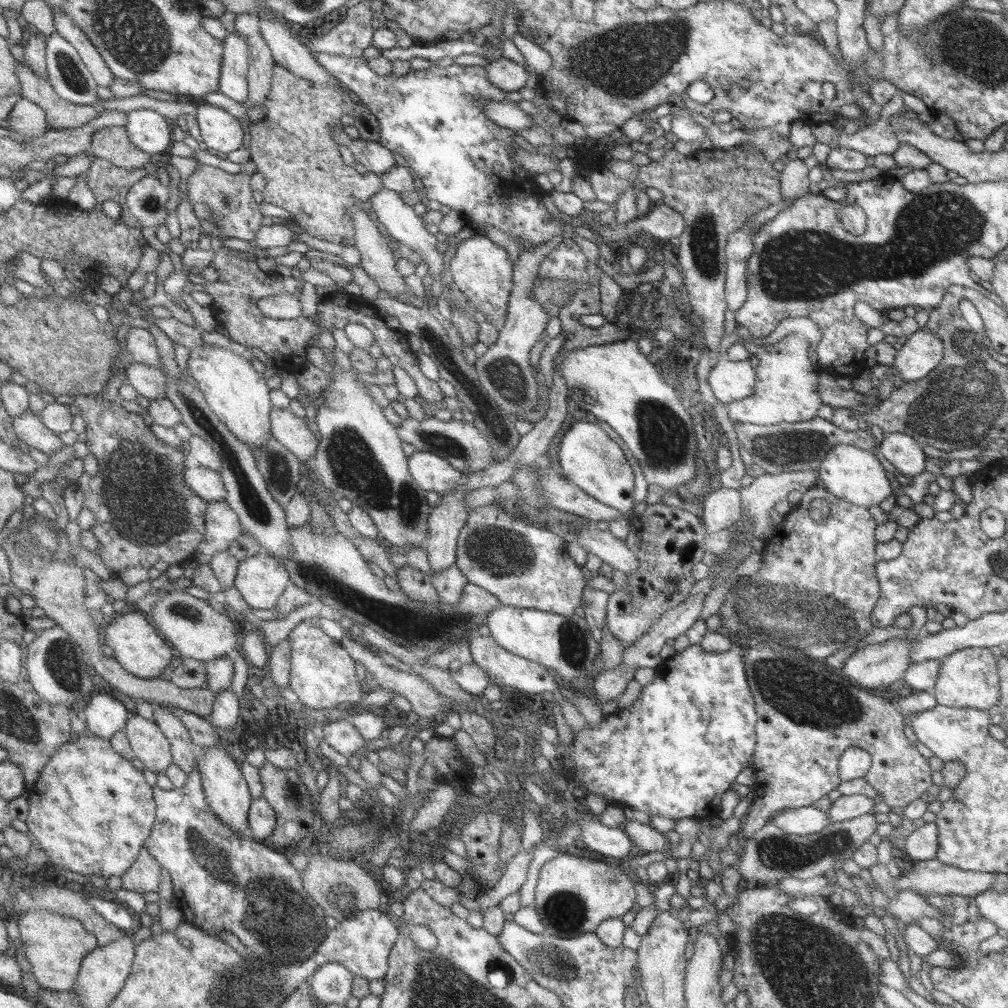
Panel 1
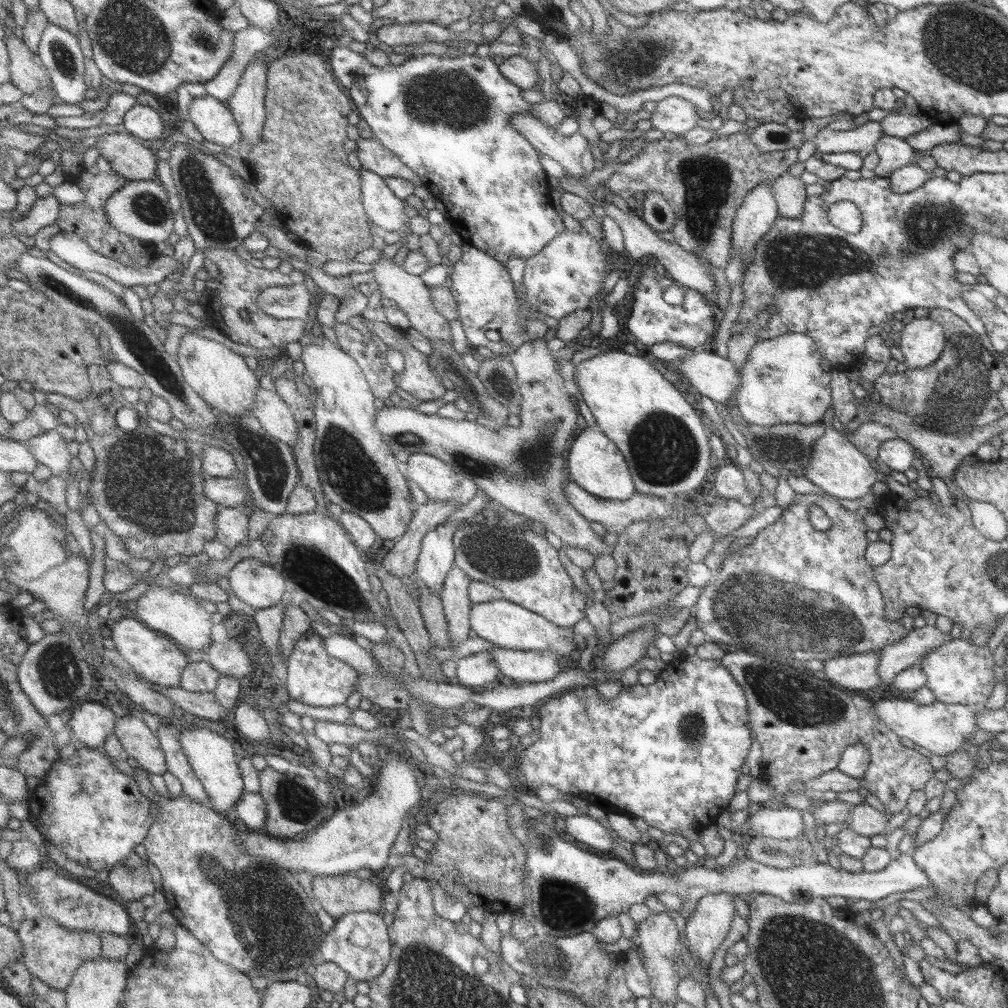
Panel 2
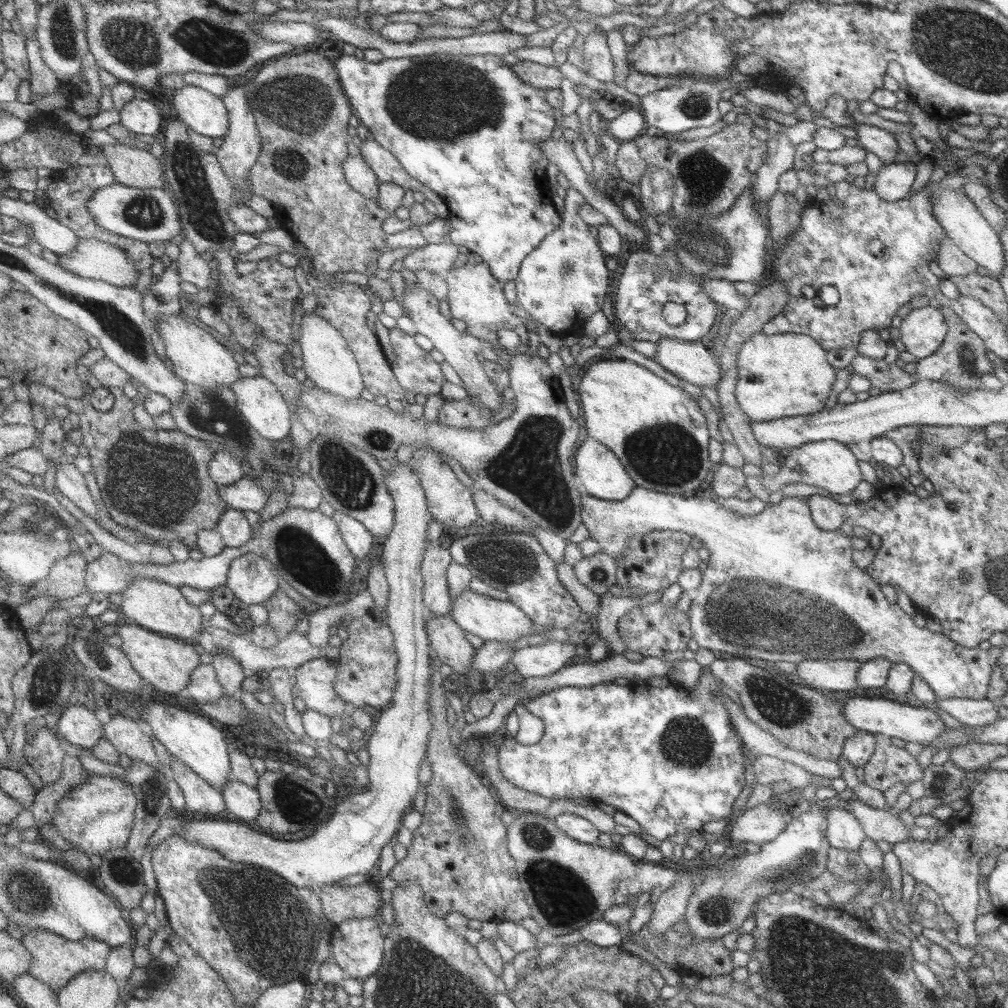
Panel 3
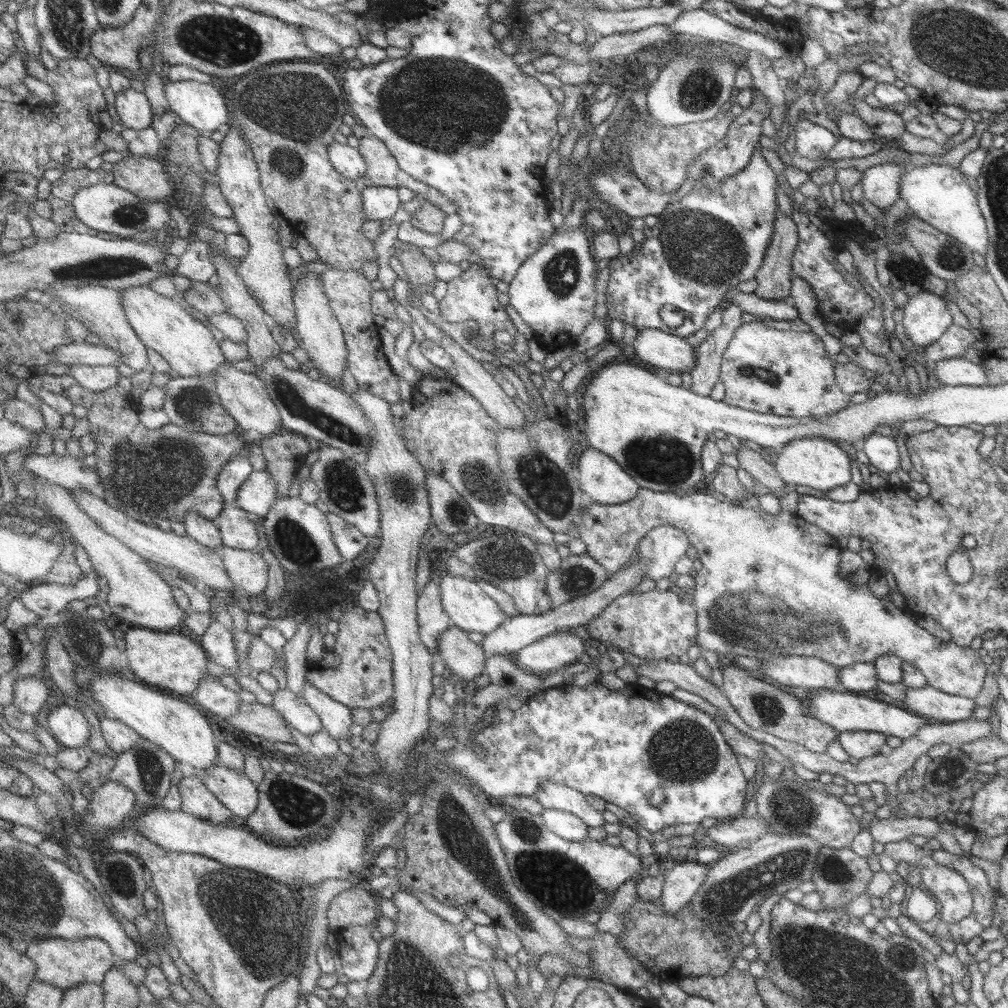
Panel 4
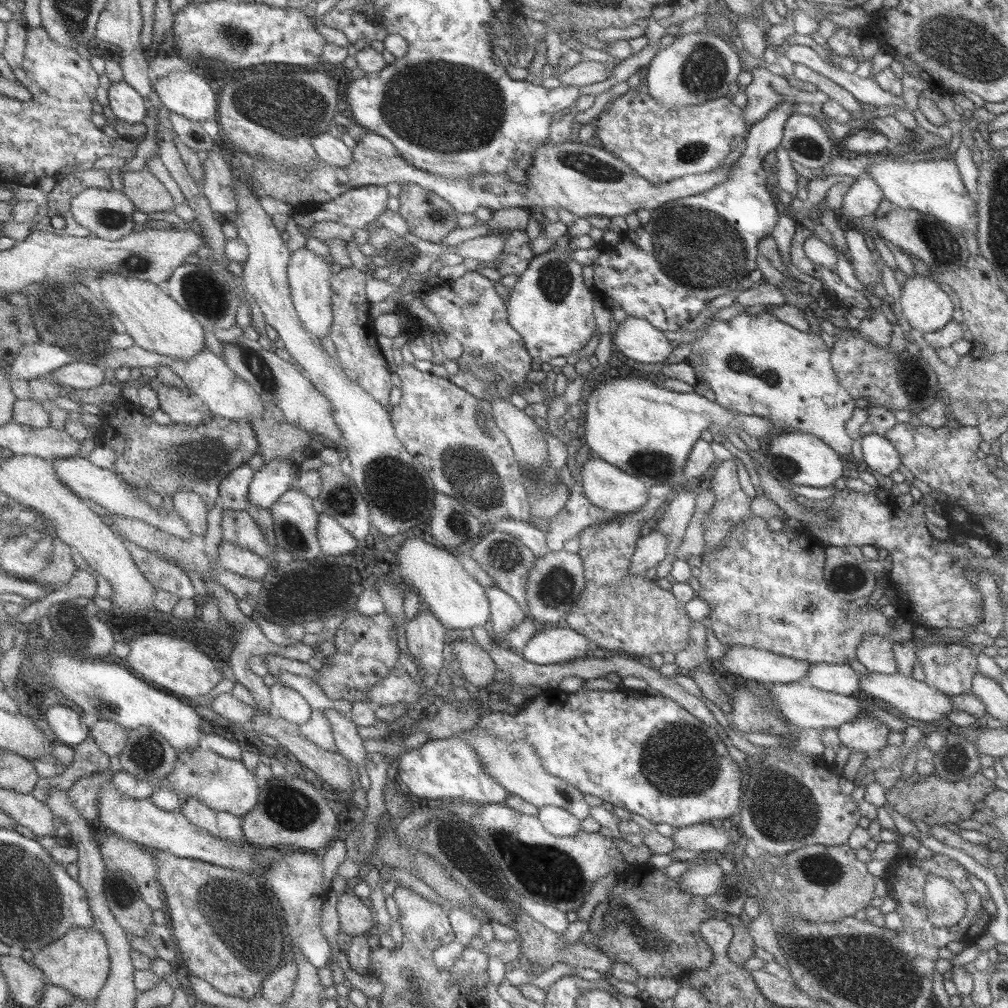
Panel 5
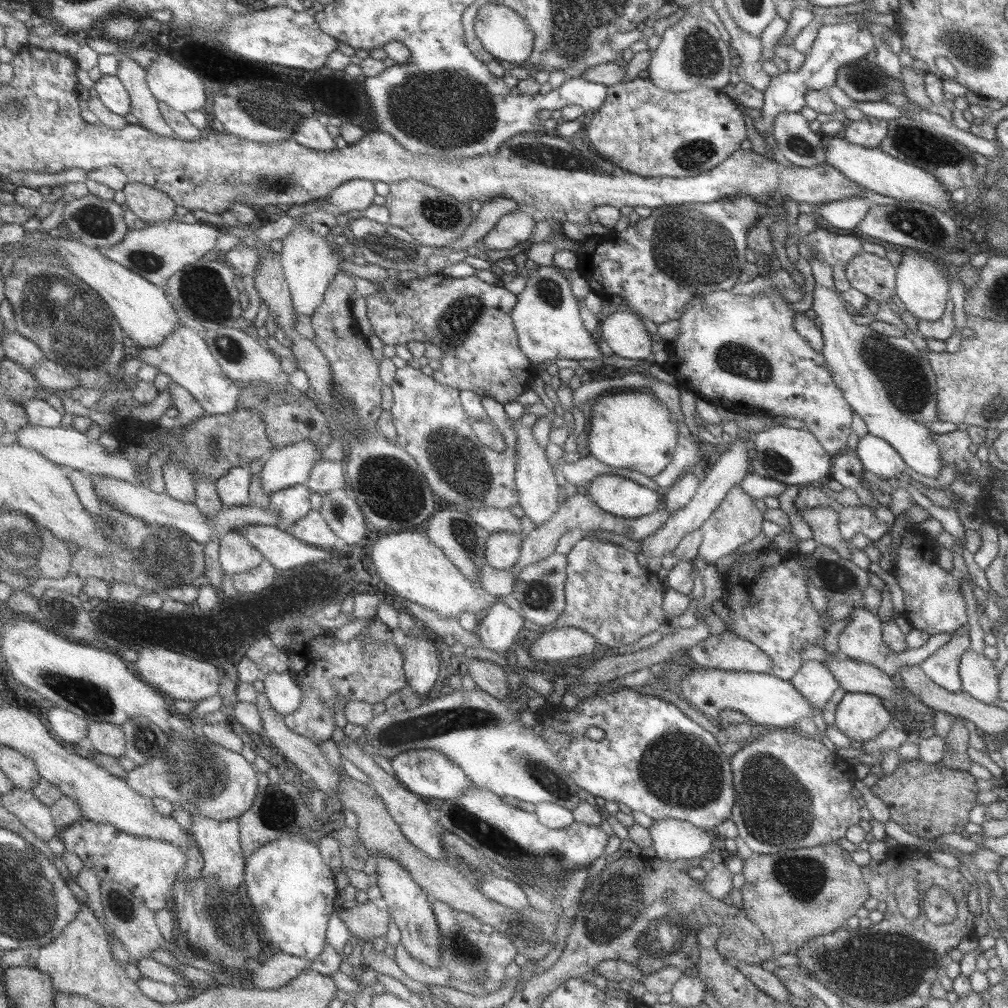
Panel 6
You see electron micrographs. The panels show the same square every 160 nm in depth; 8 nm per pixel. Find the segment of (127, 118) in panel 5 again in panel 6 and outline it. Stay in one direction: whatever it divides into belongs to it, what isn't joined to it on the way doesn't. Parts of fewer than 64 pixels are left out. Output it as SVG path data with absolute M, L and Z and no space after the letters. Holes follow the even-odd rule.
M102 75L95 83L94 90L111 112L127 116L132 111L132 98L117 75Z

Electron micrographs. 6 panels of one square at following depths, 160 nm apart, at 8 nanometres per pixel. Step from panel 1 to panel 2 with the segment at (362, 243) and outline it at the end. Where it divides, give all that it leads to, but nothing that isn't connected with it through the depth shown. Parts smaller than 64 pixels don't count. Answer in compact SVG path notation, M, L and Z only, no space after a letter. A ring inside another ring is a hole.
M383 255L372 265L371 271L375 280L374 286L380 290L381 296L392 300L404 312L412 328L423 334L429 341L443 340L452 346L449 320L434 305L432 290L421 280L421 276L407 272L404 266L395 264L392 259Z

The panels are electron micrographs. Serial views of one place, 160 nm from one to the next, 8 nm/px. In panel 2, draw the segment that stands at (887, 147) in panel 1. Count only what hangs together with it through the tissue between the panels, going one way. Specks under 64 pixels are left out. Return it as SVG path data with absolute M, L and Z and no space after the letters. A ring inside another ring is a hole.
M867 121L851 130L831 130L822 128L811 138L815 149L823 154L841 152L858 153L860 150L872 151L882 137L877 121Z

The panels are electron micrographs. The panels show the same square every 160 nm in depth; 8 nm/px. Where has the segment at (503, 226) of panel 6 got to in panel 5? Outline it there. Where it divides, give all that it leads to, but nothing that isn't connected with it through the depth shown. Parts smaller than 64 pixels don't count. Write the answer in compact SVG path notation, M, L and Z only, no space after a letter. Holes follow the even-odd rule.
M500 231L477 237L456 246L456 253L462 258L473 258L479 262L495 261L502 254L505 239Z

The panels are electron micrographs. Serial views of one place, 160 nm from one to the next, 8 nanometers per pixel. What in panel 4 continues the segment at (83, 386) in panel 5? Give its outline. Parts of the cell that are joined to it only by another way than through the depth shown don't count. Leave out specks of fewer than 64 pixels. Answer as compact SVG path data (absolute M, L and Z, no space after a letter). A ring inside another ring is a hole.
M75 365L70 368L69 376L73 376L87 390L93 391L105 391L115 387L121 380L121 374L115 366Z

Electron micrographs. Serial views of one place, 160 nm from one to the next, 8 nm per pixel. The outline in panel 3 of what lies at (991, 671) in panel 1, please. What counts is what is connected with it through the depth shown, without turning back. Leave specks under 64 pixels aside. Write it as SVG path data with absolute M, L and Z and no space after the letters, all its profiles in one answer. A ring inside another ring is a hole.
M640 487L633 488L628 496L625 496L621 501L605 501L597 498L582 496L580 498L580 518L583 520L583 526L589 531L589 538L597 542L600 546L600 552L610 556L613 560L624 549L626 540L633 535L640 535L651 531L671 531L688 534L693 540L695 546L703 546L709 552L709 558L705 569L701 572L701 580L699 586L691 594L691 603L689 604L688 612L683 613L675 608L675 606L663 606L658 599L647 599L647 603L643 606L636 606L630 610L625 616L622 616L617 623L617 634L624 643L627 650L638 652L644 657L660 658L666 652L675 652L675 650L683 650L686 648L687 642L691 639L697 643L698 648L710 650L715 654L715 659L732 659L733 655L737 657L750 656L759 659L764 659L768 664L776 662L801 662L802 660L848 660L864 663L868 660L876 658L884 658L892 663L899 662L907 665L915 675L917 675L925 684L930 686L936 700L945 700L947 698L965 698L969 700L985 699L988 689L988 680L990 679L991 671L998 659L1001 648L989 647L987 650L979 649L979 647L963 647L950 641L943 634L929 632L925 627L917 628L913 624L911 618L903 613L901 609L894 603L889 603L880 586L864 571L854 566L851 553L854 551L851 545L851 537L847 537L843 532L825 531L820 527L815 526L810 516L809 507L805 504L805 497L793 496L793 498L783 497L777 504L767 504L761 512L753 516L737 516L731 510L726 510L720 506L715 500L707 500L707 498L684 498L676 495L667 495L646 490Z

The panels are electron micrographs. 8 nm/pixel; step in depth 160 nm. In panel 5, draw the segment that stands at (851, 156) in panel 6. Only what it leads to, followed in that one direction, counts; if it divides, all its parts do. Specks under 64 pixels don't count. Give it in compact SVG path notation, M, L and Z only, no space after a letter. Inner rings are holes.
M876 154L871 165L864 173L881 189L884 199L894 207L905 210L916 210L921 214L929 214L939 222L955 226L960 232L976 234L977 217L974 197L967 194L957 167L952 158L919 161L891 161L885 154Z

